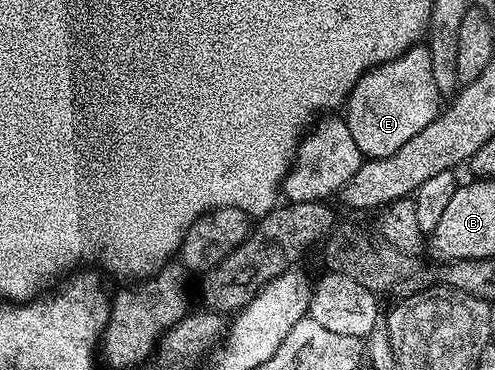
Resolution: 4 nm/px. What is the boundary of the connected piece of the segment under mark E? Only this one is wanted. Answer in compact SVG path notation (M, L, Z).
M424 44L383 62L363 74L345 100L347 128L365 159L380 159L397 152L436 118L441 92L434 80L432 55Z

